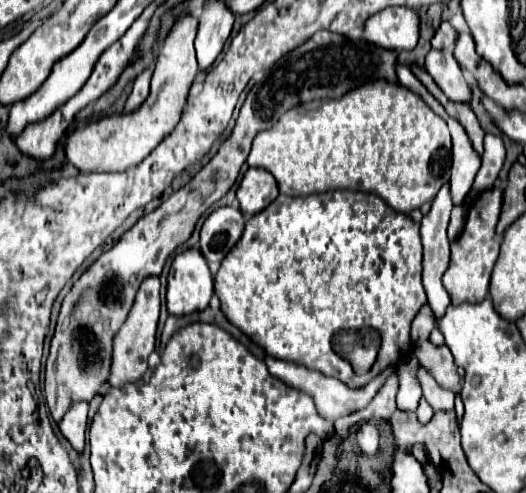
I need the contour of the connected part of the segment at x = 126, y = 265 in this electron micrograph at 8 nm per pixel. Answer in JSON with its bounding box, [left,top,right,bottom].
[45,31,397,453]

